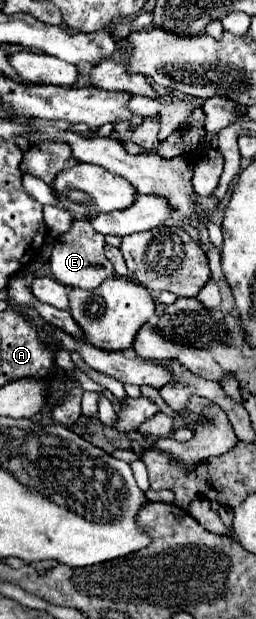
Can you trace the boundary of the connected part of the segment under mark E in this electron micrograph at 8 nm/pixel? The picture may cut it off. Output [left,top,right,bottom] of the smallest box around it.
[49,220,113,290]

